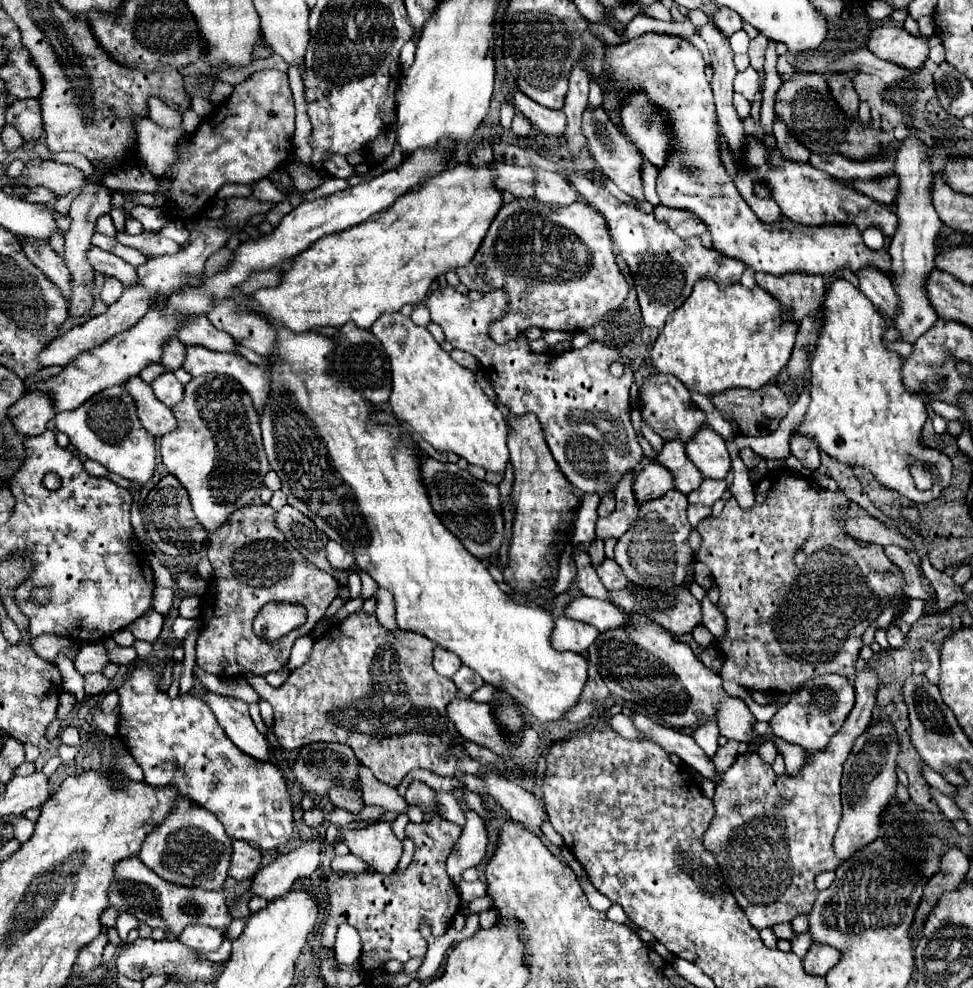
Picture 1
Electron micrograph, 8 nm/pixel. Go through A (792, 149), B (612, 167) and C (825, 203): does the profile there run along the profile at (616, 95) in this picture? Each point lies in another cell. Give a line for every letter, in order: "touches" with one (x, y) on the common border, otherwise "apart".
A: apart
B: touches (616, 125)
C: touches (831, 223)

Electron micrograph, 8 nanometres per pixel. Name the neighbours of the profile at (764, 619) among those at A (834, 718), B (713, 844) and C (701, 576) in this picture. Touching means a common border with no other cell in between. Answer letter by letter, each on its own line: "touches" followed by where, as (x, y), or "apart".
A: touches (819, 675)
B: touches (855, 668)
C: touches (707, 568)

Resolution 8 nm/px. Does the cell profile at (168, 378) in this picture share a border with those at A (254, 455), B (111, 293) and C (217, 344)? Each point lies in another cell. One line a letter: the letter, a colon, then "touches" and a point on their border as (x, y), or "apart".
A: touches (182, 398)
B: apart
C: apart

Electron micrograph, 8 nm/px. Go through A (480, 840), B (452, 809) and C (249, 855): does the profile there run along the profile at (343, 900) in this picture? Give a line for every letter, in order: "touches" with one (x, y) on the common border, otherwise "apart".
A: touches (447, 857)
B: touches (449, 819)
C: apart

